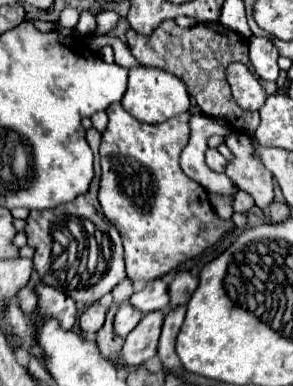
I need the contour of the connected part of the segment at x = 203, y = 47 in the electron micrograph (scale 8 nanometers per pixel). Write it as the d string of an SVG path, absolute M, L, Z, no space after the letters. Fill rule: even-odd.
M165 20L149 38L129 30L127 46L129 46L131 54L139 60L139 64L161 68L169 74L175 74L179 80L183 80L189 94L197 100L203 114L213 116L213 118L225 118L233 126L235 132L243 132L243 130L247 130L247 126L251 132L257 128L259 112L247 112L247 124L245 124L245 120L243 120L245 112L233 102L231 88L225 80L227 64L243 62L243 64L251 66L249 44L241 34L233 32L231 28L225 28L221 22L179 28L173 20Z

